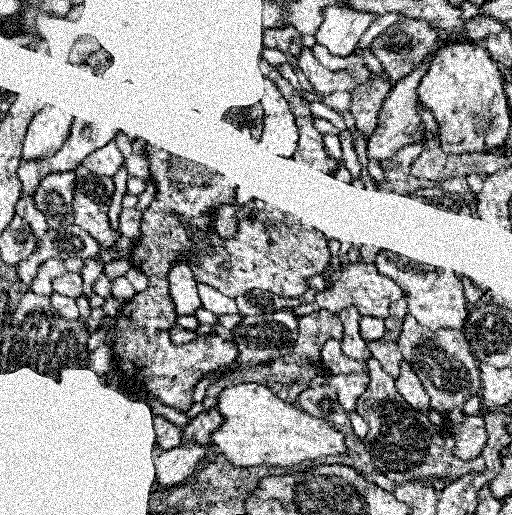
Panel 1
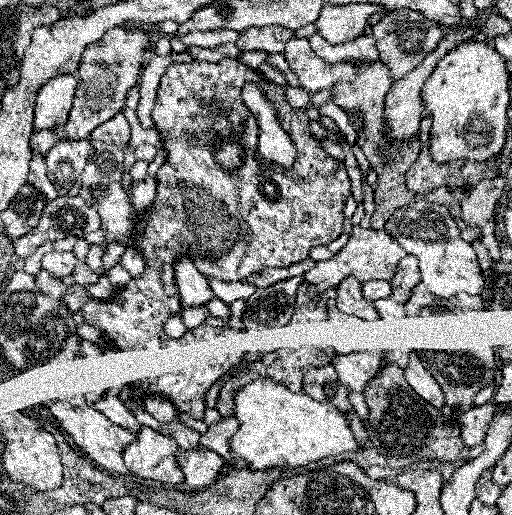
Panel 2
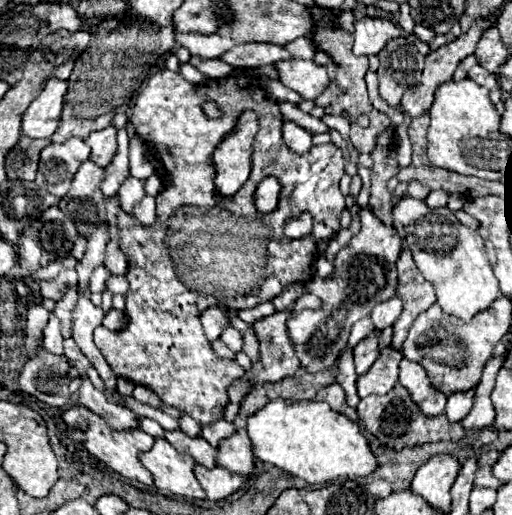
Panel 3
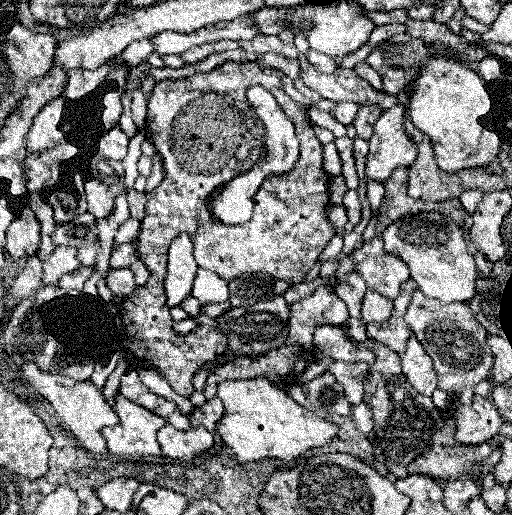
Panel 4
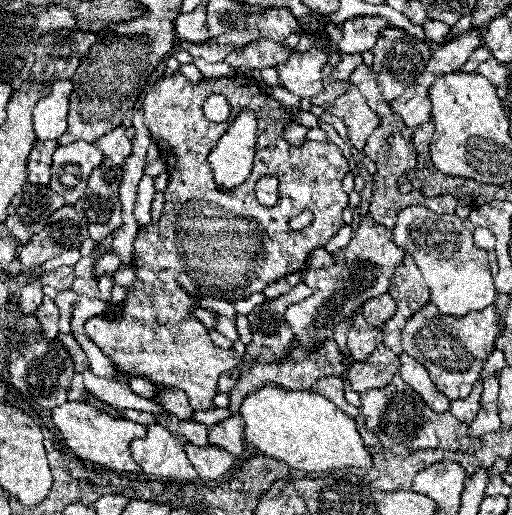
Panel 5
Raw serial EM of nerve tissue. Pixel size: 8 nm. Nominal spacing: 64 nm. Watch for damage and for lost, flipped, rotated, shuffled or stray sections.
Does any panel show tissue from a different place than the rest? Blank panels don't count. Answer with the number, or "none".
none

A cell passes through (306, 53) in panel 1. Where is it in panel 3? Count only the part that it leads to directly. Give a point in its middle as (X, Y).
(311, 81)

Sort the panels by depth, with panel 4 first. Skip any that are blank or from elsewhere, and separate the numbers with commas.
4, 1, 2, 5, 3

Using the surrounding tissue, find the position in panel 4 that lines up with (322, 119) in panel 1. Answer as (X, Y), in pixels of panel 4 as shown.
(322, 126)

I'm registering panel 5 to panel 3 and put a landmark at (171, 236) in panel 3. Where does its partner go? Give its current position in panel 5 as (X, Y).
(179, 231)

